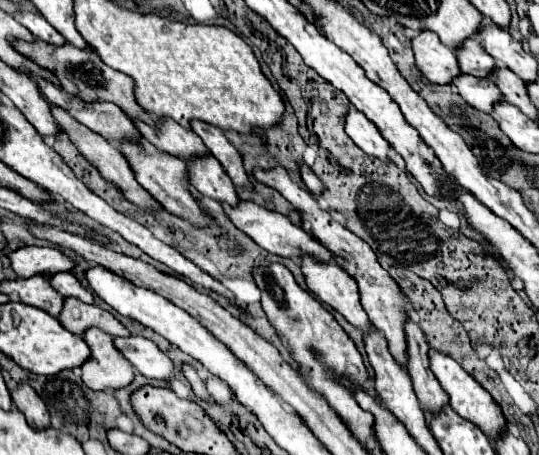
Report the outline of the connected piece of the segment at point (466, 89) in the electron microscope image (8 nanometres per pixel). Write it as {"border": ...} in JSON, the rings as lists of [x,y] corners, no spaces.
{"border":[[[459,74],[453,78],[453,86],[457,88],[457,92],[461,94],[461,98],[475,106],[477,110],[485,110],[487,114],[493,108],[493,102],[501,100],[501,92],[497,90],[497,86],[493,86],[491,78],[477,78],[477,76],[469,76],[469,74]]]}

